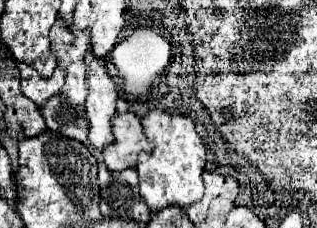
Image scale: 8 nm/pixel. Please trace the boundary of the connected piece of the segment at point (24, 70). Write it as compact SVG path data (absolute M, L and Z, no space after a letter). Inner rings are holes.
M17 63L20 73L20 88L39 109L49 101L51 95L59 93L65 81L65 75L61 69L55 69L55 73L45 81L41 75L25 63Z

